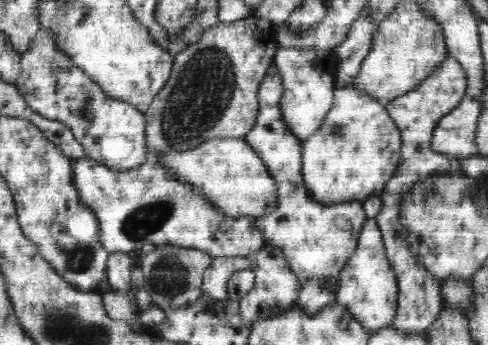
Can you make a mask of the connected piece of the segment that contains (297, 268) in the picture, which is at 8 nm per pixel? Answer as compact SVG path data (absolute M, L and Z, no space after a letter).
M273 63L266 71L266 77L262 79L258 87L258 117L252 129L246 133L244 140L250 144L250 148L258 153L264 160L264 164L274 178L277 185L278 205L276 211L270 215L257 219L257 229L263 234L265 246L272 246L284 252L284 257L289 269L302 281L310 279L324 282L329 279L330 288L336 284L336 277L345 267L347 258L357 249L360 233L364 223L369 219L364 212L363 201L350 201L350 203L338 203L338 205L321 205L308 193L308 188L302 180L302 147L303 143L298 136L294 136L282 121L282 109L280 101L283 96L283 81L278 68Z

